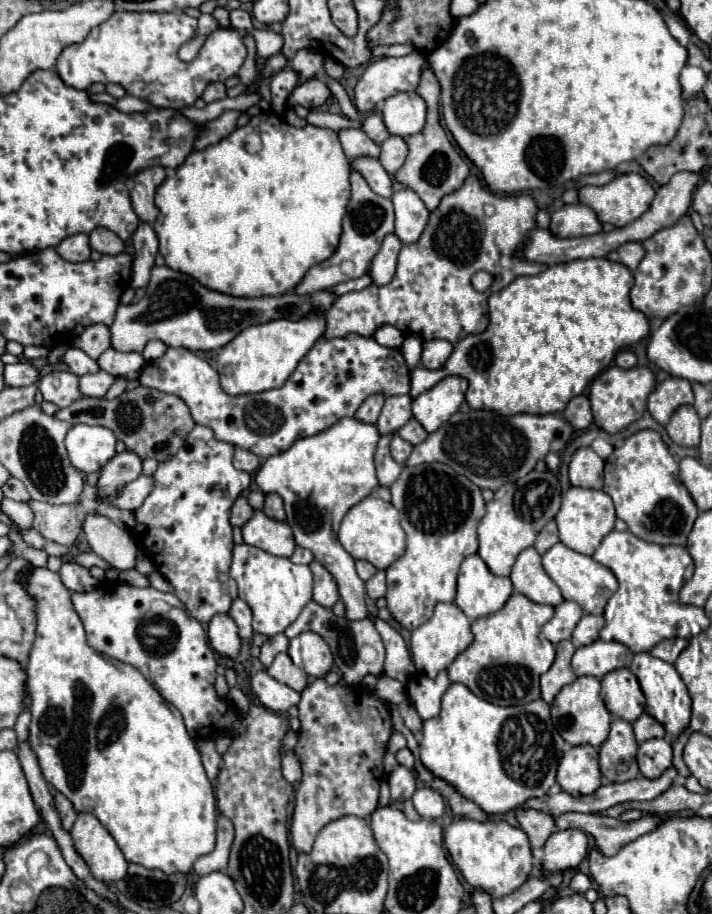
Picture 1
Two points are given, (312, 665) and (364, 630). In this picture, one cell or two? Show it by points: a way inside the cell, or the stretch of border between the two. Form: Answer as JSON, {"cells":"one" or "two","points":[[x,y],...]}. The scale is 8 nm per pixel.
{"cells":"two","points":[[290,640],[305,631],[317,632],[329,644],[334,657],[334,669]]}

